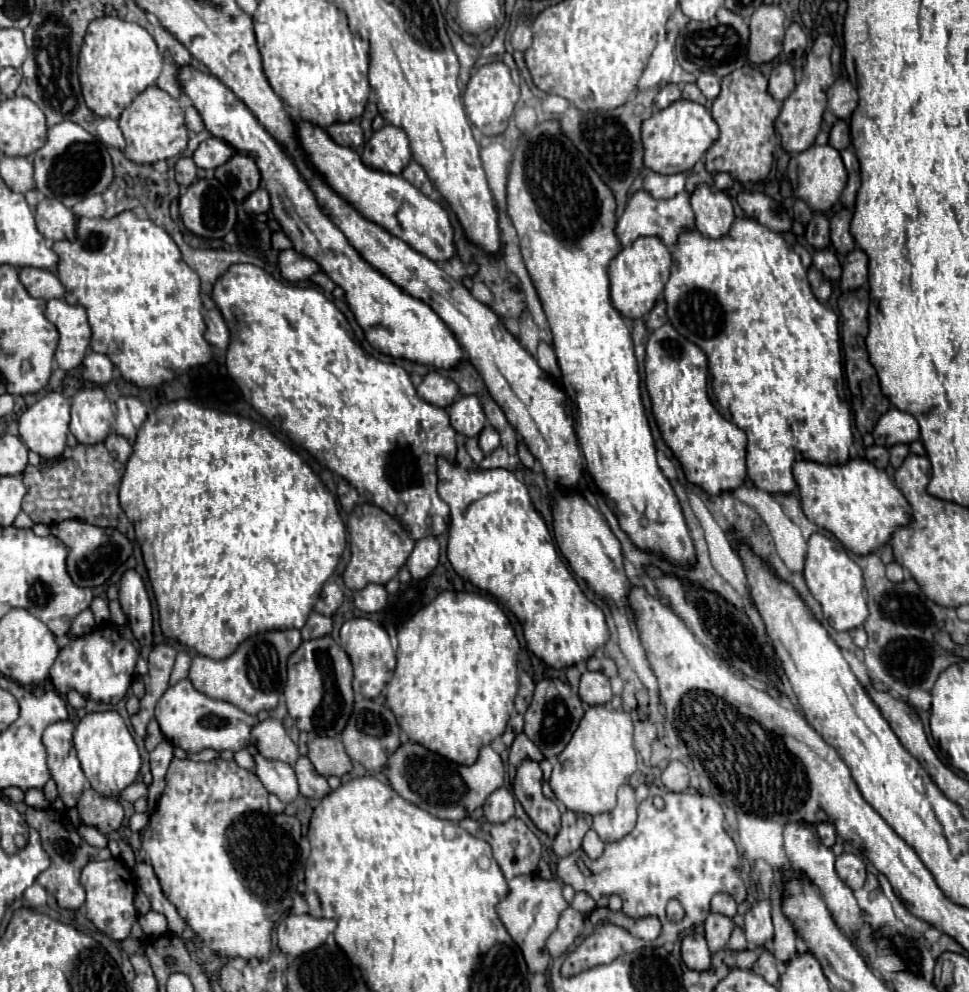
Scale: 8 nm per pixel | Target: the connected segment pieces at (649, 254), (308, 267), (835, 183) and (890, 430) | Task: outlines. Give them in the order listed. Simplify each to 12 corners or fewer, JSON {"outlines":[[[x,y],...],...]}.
{"outlines":[[[640,237],[610,263],[610,295],[646,317],[670,277],[670,251]],[[294,249],[280,251],[280,275],[304,281],[320,269]],[[814,145],[792,157],[794,195],[828,211],[846,187],[840,153]],[[890,409],[872,431],[886,449],[920,437],[918,421]]]}

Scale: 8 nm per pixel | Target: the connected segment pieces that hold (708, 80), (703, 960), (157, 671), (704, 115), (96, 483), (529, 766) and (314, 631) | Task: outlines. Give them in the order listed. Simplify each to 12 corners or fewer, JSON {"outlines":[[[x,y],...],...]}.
{"outlines":[[[698,75],[696,85],[706,99],[720,93],[716,75]],[[692,933],[682,939],[682,961],[688,969],[706,971],[710,949],[706,937]],[[170,645],[150,651],[144,677],[146,695],[132,717],[134,731],[146,737],[154,707],[168,687],[176,651]],[[680,99],[642,125],[644,165],[686,173],[718,139],[704,105]],[[104,443],[28,465],[22,511],[134,537]],[[524,761],[514,795],[534,825],[556,837],[560,811],[542,793],[542,769]],[[312,611],[300,630],[302,639],[332,633],[332,619]]]}

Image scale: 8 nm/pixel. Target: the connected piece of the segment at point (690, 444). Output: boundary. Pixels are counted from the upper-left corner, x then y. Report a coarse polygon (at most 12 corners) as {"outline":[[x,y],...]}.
{"outline":[[670,323],[646,343],[666,445],[708,495],[746,477],[746,433],[706,393],[708,359]]}

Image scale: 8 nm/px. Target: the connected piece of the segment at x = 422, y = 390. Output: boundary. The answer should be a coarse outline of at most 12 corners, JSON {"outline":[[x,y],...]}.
{"outline":[[436,371],[416,387],[418,397],[448,409],[458,385]]}

